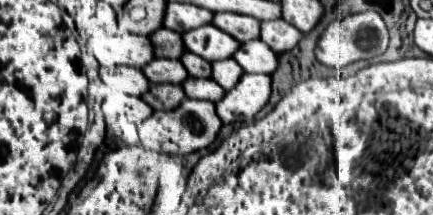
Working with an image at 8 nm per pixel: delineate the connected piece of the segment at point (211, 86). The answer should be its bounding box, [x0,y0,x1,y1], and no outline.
[183,77,225,101]

